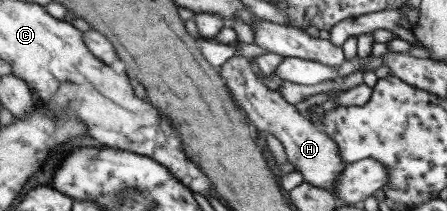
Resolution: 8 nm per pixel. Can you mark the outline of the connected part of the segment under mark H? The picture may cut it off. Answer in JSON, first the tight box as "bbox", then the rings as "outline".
{"bbox":[218,55,348,192],"outline":[[[235,55],[219,66],[218,72],[225,79],[236,105],[248,116],[258,132],[273,134],[284,146],[287,158],[295,171],[301,172],[304,182],[323,188],[329,192],[335,190],[335,184],[345,170],[348,162],[341,157],[339,147],[333,138],[327,136],[315,123],[309,121],[303,108],[288,104],[279,91],[269,89],[262,80],[253,73],[247,57]]]}

